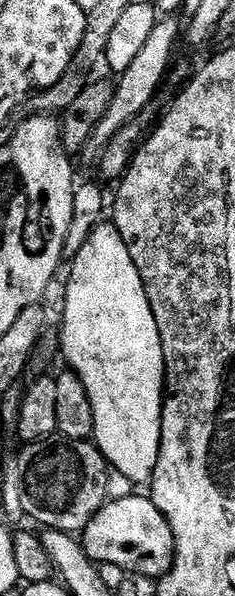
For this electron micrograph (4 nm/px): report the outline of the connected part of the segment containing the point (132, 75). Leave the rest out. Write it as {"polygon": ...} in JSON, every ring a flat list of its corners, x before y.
{"polygon":[[175,16,160,17,155,23,148,42,141,48,141,53,133,59,133,64,129,64,124,74,118,75,109,112,105,112,101,124,97,124,93,136,87,142,86,157,91,157,91,160,98,159,103,149,113,140,113,136,117,136,117,132,121,132,121,128,125,128,130,122,136,121,139,115,152,105,151,101,154,100,155,93,158,92,159,85,162,84,163,77,171,66,171,53,175,50,175,41,178,38,180,41,181,38,181,22,179,26,178,21,180,22,180,19]]}

